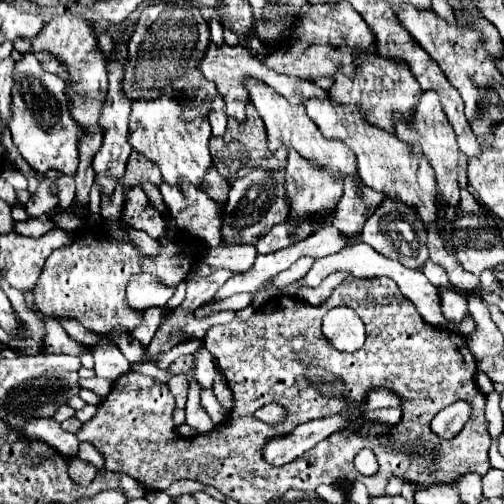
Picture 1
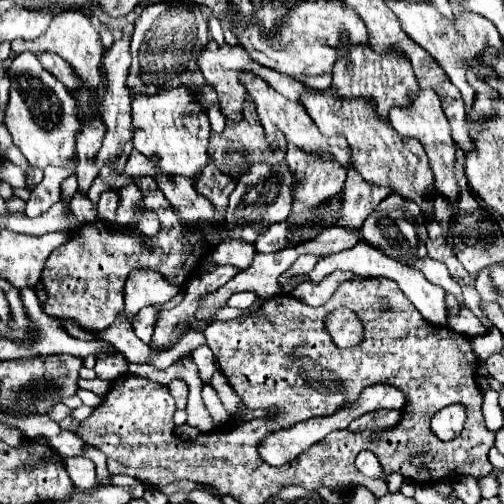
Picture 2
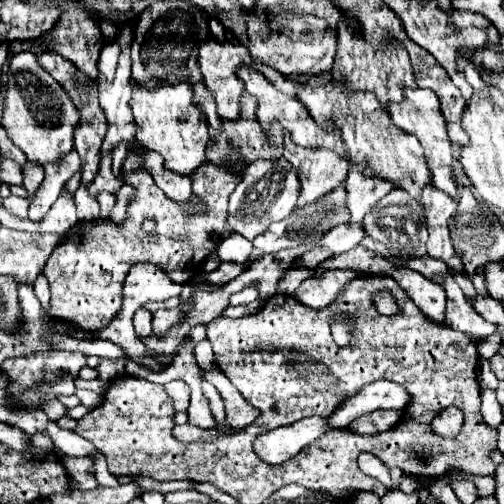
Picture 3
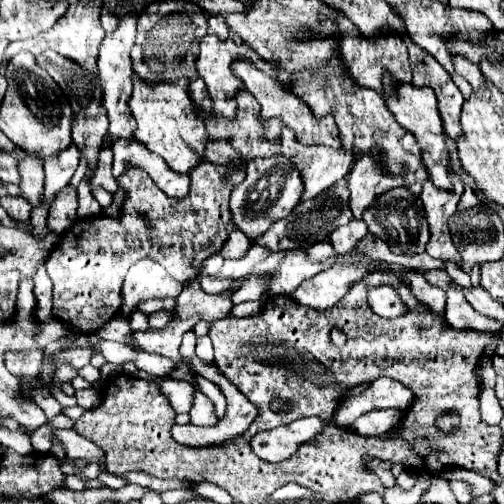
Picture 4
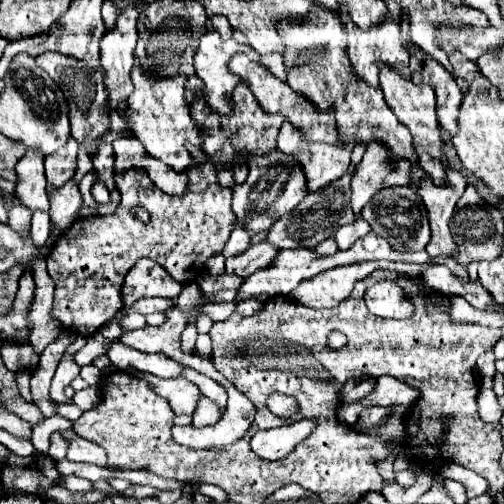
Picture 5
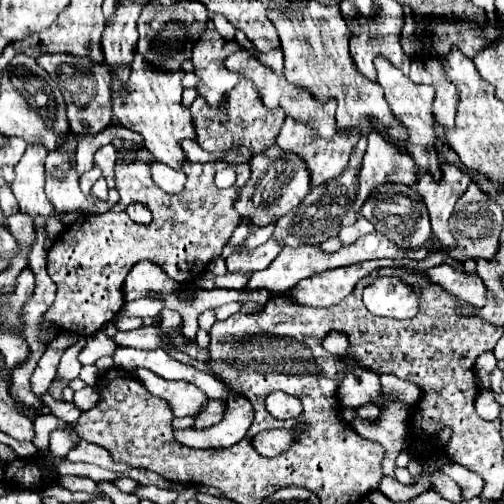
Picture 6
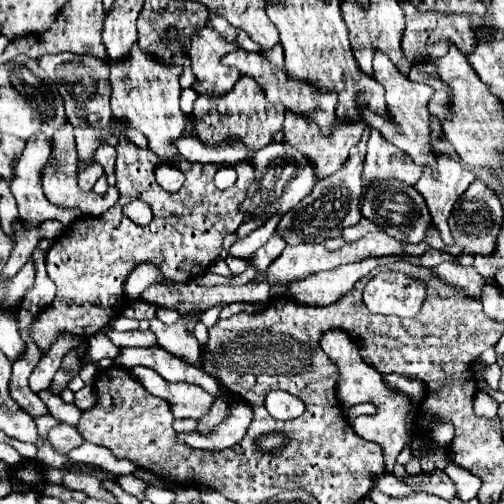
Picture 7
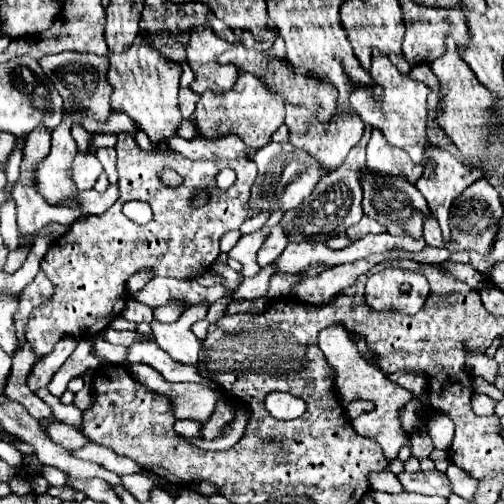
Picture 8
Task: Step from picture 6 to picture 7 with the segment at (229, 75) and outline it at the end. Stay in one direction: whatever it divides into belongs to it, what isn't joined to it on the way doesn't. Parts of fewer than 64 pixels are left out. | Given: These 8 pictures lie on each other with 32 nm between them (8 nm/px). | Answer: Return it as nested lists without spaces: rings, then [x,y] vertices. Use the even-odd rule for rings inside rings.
[[[202,38],[192,40],[188,56],[192,60],[192,70],[196,74],[196,82],[192,84],[192,88],[198,94],[210,92],[214,98],[224,96],[226,92],[232,90],[240,77],[237,69],[216,62],[214,52],[210,54],[210,42],[206,44],[202,42]]]

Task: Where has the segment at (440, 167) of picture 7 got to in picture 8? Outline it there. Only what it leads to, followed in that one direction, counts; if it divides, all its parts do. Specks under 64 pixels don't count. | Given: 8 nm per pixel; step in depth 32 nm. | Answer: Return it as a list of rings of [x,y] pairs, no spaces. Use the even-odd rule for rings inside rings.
[[[428,146],[426,148],[426,160],[424,160],[424,174],[420,176],[420,180],[416,182],[416,188],[424,194],[424,198],[428,200],[430,212],[436,214],[440,228],[442,228],[442,236],[444,240],[450,240],[450,228],[448,228],[448,214],[450,214],[450,206],[452,202],[476,180],[480,180],[484,176],[484,172],[480,168],[472,168],[462,164],[460,160],[456,160],[448,150],[438,148],[438,146]]]

